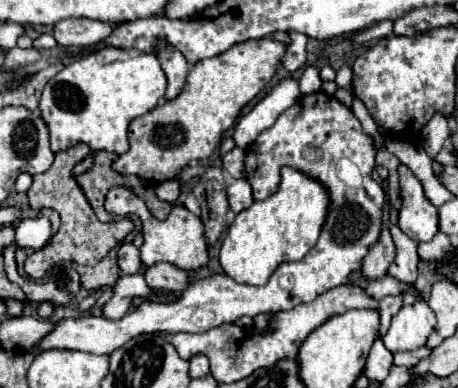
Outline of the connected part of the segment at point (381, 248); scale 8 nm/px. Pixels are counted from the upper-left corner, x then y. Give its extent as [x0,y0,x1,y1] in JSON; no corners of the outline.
[363,180,395,280]

